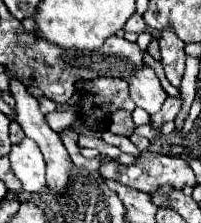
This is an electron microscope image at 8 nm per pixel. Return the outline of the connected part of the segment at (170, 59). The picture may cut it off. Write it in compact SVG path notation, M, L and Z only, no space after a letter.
M166 28L162 30L162 40L160 40L160 52L162 52L162 68L164 74L168 78L168 82L172 86L180 86L180 80L184 76L184 42L180 42L180 38L176 38L174 30Z

